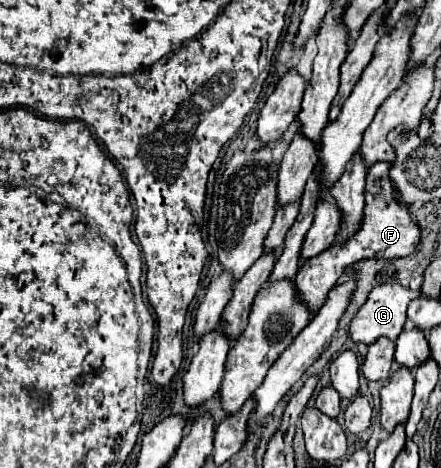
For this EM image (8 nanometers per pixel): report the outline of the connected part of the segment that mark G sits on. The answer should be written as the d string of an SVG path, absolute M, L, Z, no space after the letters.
M398 283L378 285L368 295L366 303L360 307L360 311L354 315L354 319L350 321L350 329L348 329L350 339L356 341L356 343L366 343L366 345L372 345L378 337L388 337L388 339L396 341L396 337L402 333L402 327L404 327L404 321L406 321L406 307L418 295L420 295L420 291L406 289Z

